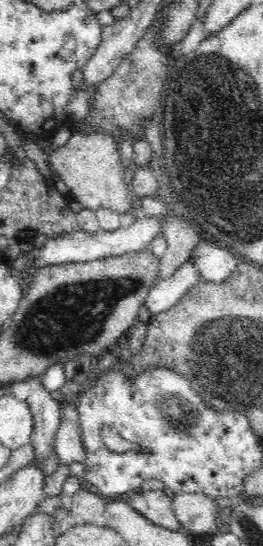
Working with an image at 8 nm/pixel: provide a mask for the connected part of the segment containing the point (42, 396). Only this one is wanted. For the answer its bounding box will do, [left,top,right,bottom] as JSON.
[27,377,61,463]

